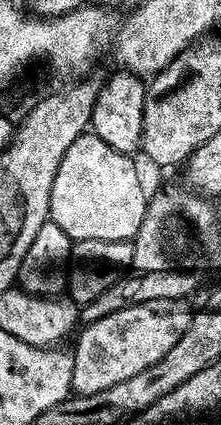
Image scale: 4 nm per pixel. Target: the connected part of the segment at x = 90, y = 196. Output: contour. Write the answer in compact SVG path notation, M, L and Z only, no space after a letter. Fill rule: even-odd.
M86 132L67 148L67 154L59 164L55 181L51 188L49 217L70 240L87 241L132 241L146 216L148 193L145 192L139 178L139 172L132 161L133 158L125 152L117 151L103 142L92 132Z

